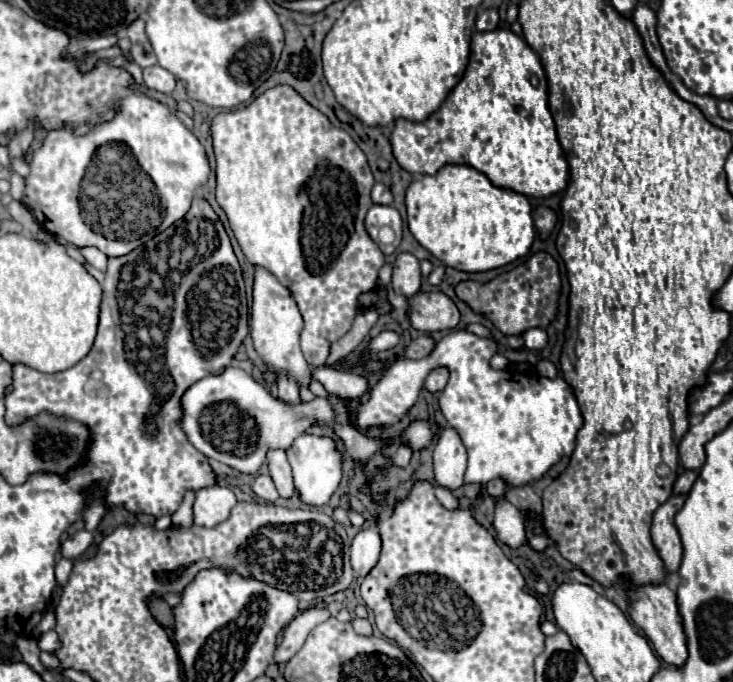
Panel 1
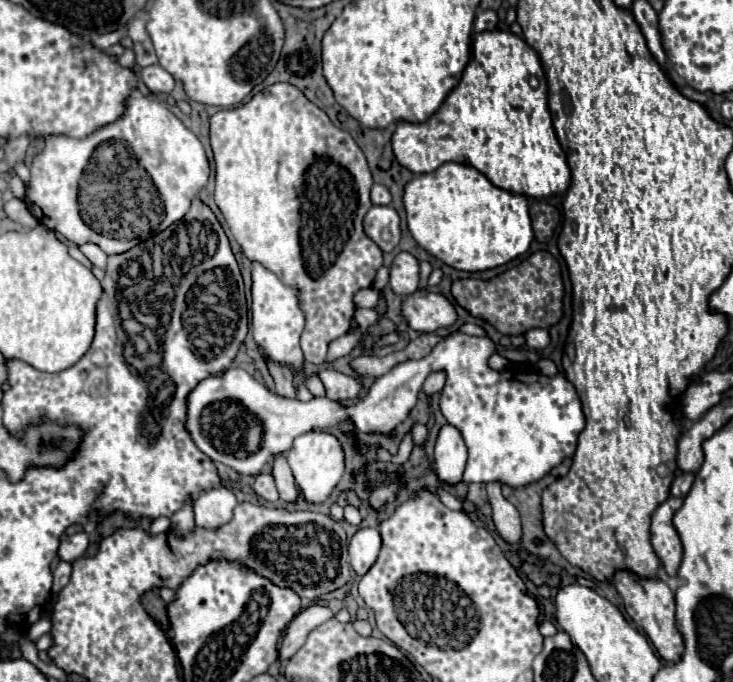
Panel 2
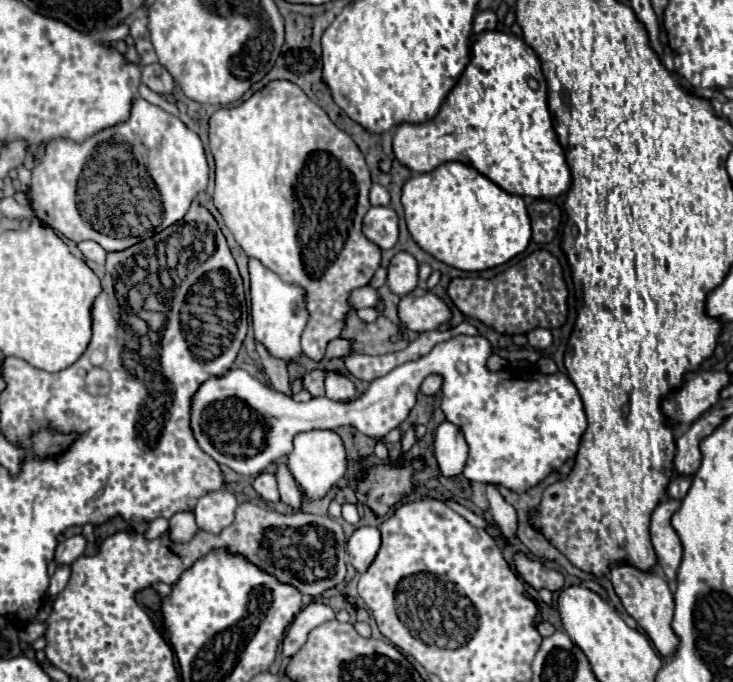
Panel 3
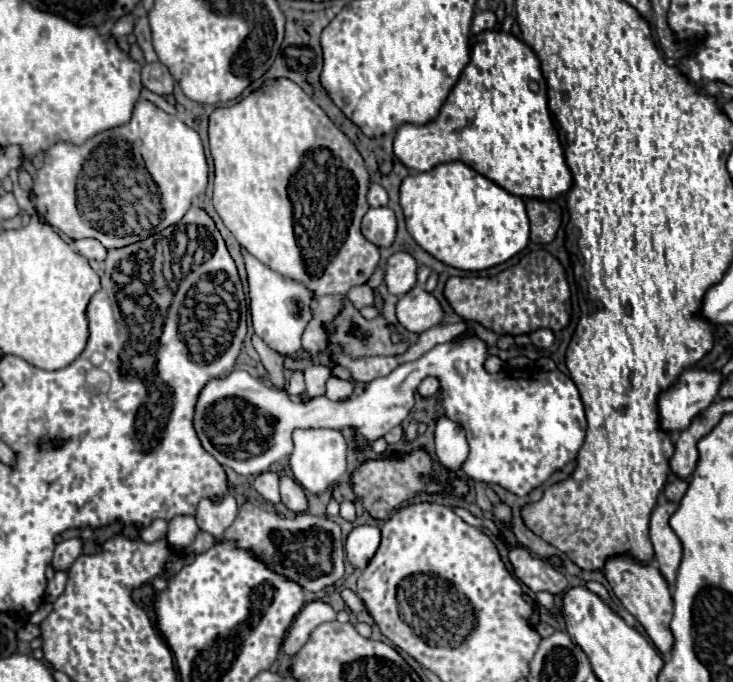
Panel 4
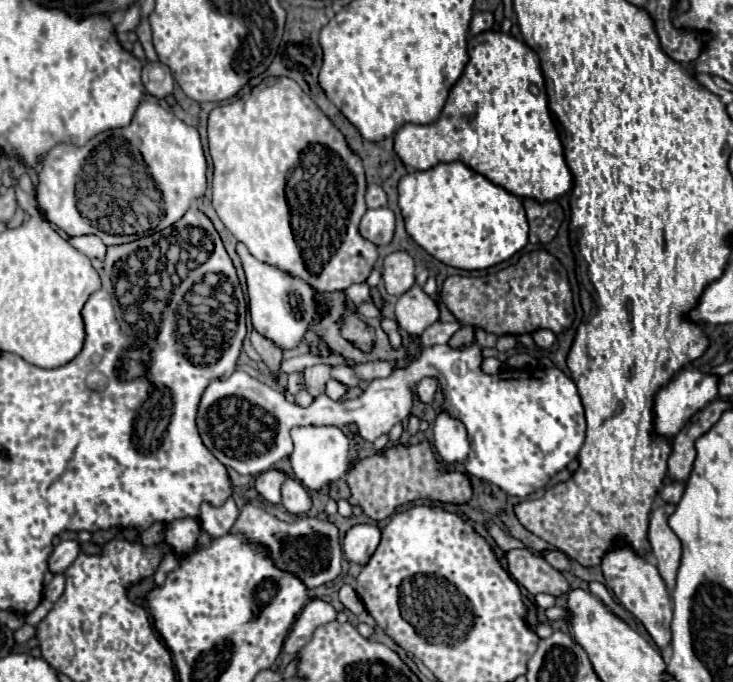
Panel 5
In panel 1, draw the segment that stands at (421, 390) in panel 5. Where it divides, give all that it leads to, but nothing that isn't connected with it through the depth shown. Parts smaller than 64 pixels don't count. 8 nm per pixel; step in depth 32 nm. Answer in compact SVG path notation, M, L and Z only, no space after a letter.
M440 366L440 368L434 368L434 370L428 374L424 386L426 386L426 390L430 390L430 392L440 392L440 390L444 390L444 386L448 384L448 378L450 378L448 368Z

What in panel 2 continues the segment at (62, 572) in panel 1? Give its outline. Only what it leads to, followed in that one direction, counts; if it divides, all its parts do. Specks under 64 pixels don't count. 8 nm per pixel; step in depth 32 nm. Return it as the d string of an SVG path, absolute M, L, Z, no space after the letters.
M64 560L58 562L58 566L54 570L54 586L52 586L52 592L60 592L64 588L64 584L68 584L70 570L72 570L72 564L70 562L64 562Z

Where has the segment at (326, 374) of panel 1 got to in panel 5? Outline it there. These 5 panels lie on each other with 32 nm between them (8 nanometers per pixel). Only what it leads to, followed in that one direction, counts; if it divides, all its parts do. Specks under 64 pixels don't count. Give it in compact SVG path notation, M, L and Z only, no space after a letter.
M328 380L328 384L326 384L326 396L328 398L332 398L332 400L340 400L340 398L344 398L346 394L348 394L348 386L346 384L342 384L342 382L338 382L338 380Z

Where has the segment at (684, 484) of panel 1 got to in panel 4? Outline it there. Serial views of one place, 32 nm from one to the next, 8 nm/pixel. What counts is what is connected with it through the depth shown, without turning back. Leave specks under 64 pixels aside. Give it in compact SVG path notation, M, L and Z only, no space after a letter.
M672 478L672 480L666 484L666 488L664 488L664 496L666 496L668 500L680 502L680 500L684 498L686 490L688 490L688 480L684 480L684 478Z

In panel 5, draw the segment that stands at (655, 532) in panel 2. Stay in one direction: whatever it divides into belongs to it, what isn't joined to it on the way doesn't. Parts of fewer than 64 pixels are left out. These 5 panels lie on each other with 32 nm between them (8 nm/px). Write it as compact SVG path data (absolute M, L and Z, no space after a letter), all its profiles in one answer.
M674 504L656 506L652 510L650 528L648 528L648 540L652 546L652 556L656 560L660 576L666 582L668 590L674 588L676 570L680 566L680 556L682 556L682 544L680 544L678 536L672 532L672 528L668 526L668 518L674 510L676 510Z

